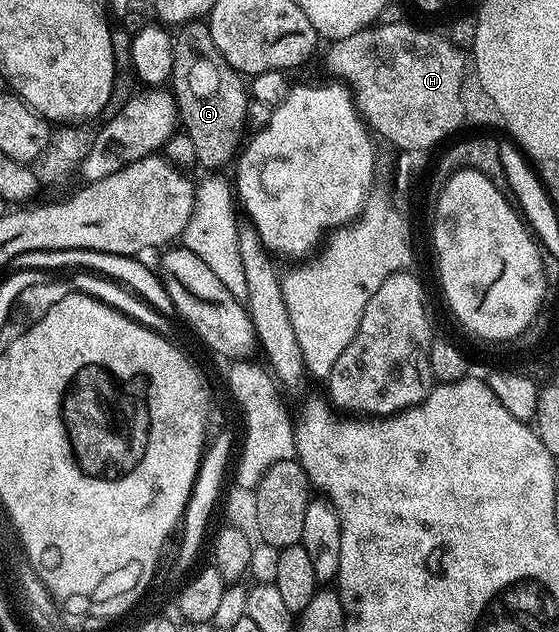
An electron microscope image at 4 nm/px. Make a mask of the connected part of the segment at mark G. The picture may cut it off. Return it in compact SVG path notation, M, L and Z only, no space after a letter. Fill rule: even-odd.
M195 19L185 22L179 28L173 40L172 54L174 63L171 65L170 89L176 100L177 114L187 136L193 140L197 164L206 167L208 171L214 171L229 163L235 158L239 150L242 129L247 126L247 114L249 96L241 74L232 69L225 61L225 57L218 51L210 35L207 22Z

